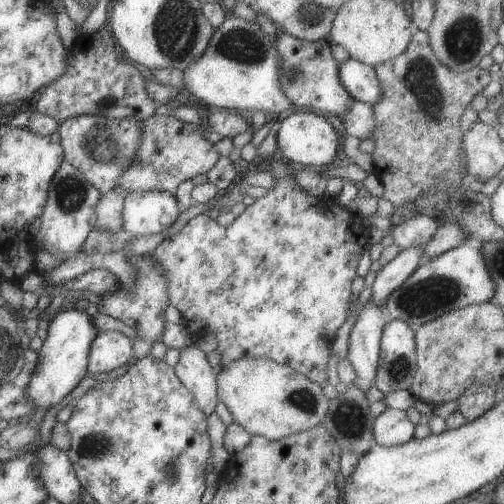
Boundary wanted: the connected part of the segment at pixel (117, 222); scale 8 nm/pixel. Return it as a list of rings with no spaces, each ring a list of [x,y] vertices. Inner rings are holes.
[[[121,188],[102,192],[95,205],[96,226],[104,231],[115,232],[122,227],[124,197]]]

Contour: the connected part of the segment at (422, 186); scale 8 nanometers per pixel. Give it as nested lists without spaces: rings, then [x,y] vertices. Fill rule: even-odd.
[[[416,29],[403,52],[373,67],[381,92],[378,101],[369,105],[374,116],[374,127],[369,139],[374,142],[371,154],[373,170],[384,190],[382,198],[389,200],[394,206],[394,211],[389,217],[390,223],[399,225],[404,221],[397,209],[409,202],[413,204],[413,208],[410,209],[412,213],[442,213],[445,204],[448,204],[448,195],[461,186],[461,178],[467,174],[466,157],[459,151],[462,148],[459,118],[473,96],[481,92],[494,77],[489,74],[485,64],[462,73],[449,71],[433,54],[427,31]]]

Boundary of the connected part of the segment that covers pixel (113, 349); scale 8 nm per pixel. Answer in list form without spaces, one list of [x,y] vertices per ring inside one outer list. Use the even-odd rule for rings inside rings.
[[[115,330],[98,331],[91,341],[86,369],[91,375],[114,375],[132,356],[132,340]]]

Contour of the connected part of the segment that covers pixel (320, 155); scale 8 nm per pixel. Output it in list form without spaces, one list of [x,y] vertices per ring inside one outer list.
[[[293,110],[279,118],[276,132],[277,148],[289,163],[309,169],[323,170],[326,164],[334,159],[341,159],[340,144],[342,135],[336,124],[330,119],[325,120],[313,112]]]

